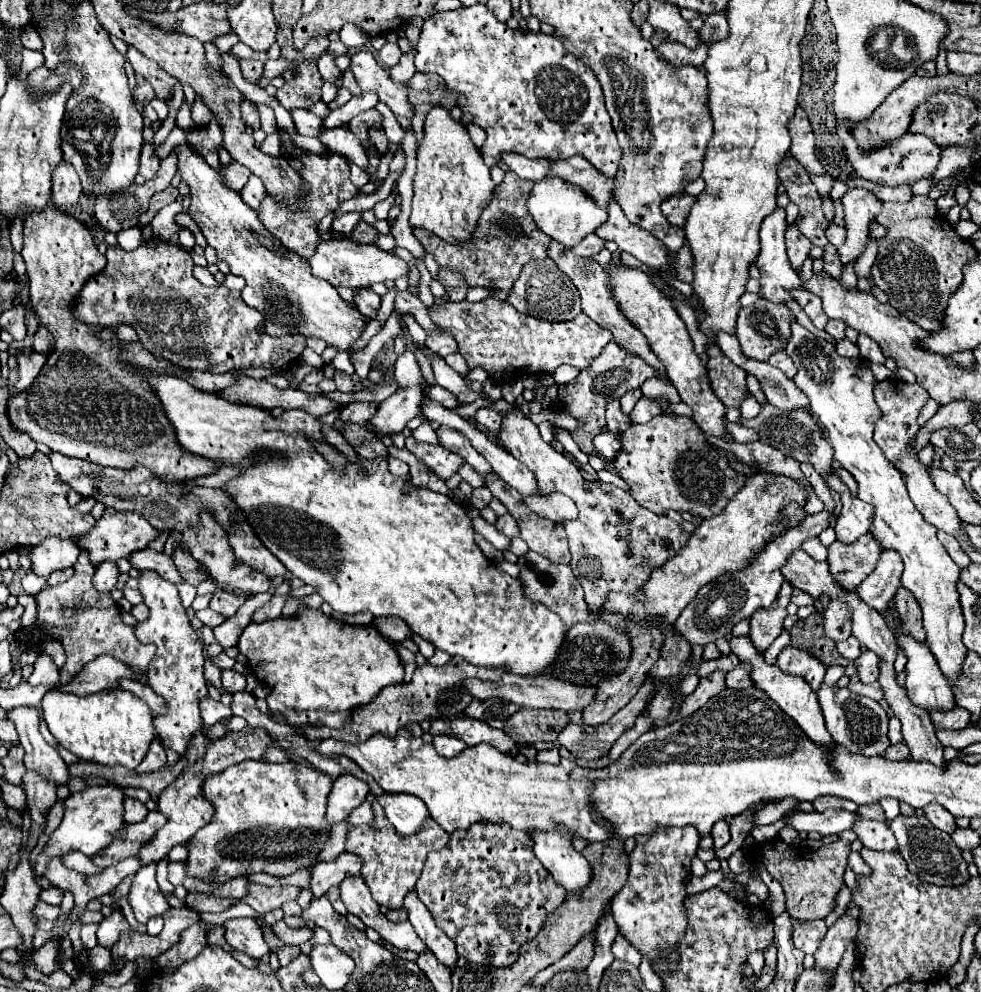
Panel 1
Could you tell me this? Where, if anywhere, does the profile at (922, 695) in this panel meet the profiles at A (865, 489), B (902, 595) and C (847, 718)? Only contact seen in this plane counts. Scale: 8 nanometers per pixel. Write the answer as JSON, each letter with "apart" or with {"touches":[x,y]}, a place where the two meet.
{"A":{"touches":[937,663]},"B":{"touches":[909,632]},"C":"apart"}

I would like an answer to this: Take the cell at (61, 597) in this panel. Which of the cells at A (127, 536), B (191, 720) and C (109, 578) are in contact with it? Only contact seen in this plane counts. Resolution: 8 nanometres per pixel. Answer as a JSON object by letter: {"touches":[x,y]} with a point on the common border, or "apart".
{"A":{"touches":[88,556]},"B":{"touches":[147,644]},"C":{"touches":[94,586]}}

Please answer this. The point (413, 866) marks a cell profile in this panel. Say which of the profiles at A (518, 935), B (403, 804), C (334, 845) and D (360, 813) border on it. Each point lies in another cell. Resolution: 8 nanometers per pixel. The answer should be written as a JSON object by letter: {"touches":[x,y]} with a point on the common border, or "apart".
{"A":{"touches":[427,857]},"B":{"touches":[393,825]},"C":{"touches":[347,837]},"D":{"touches":[366,824]}}

